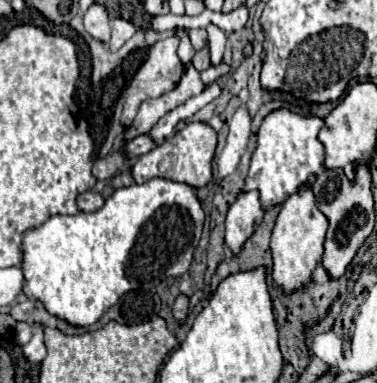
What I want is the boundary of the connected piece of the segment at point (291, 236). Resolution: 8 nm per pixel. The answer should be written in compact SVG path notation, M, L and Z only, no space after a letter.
M304 184L300 186L300 190L296 190L296 194L290 194L286 198L286 202L280 208L280 214L276 218L276 226L272 232L272 258L274 258L274 266L272 266L272 278L278 286L284 288L284 292L292 292L300 286L304 286L312 272L316 270L316 266L320 264L322 258L322 244L324 244L324 236L328 230L328 218L324 218L324 214L320 214L320 208L316 206L316 196L312 194L312 186Z

